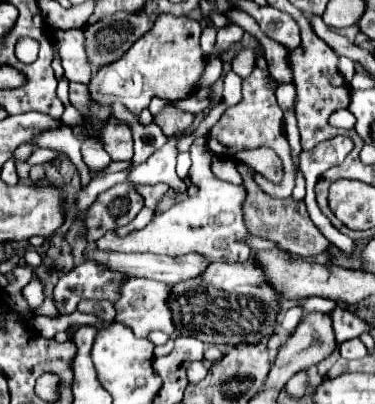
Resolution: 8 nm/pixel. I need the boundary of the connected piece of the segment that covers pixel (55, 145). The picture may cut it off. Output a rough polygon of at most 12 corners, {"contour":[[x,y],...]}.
{"contour":[[71,127],[46,130],[33,139],[37,148],[69,157],[88,187],[92,175],[82,160],[81,142]]}

